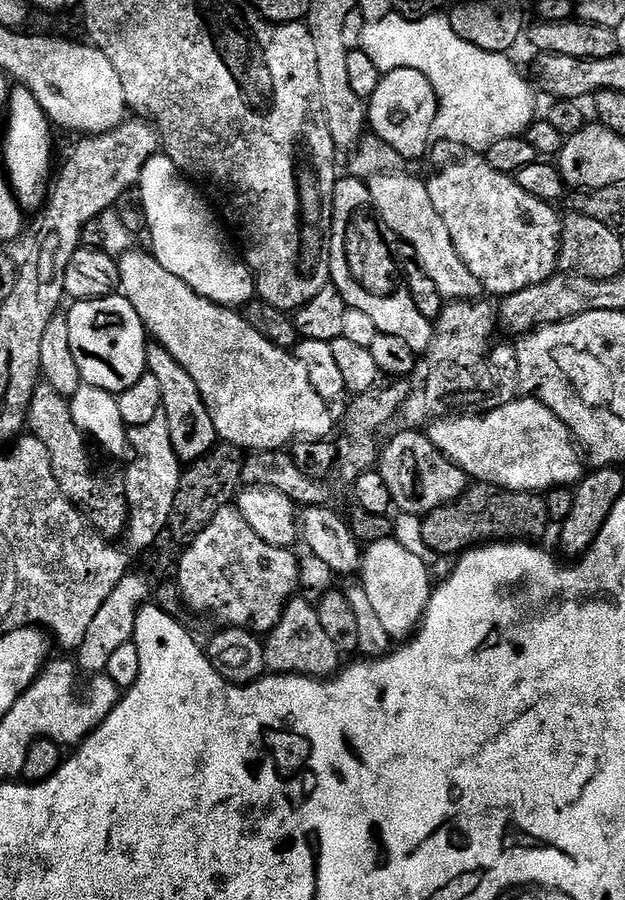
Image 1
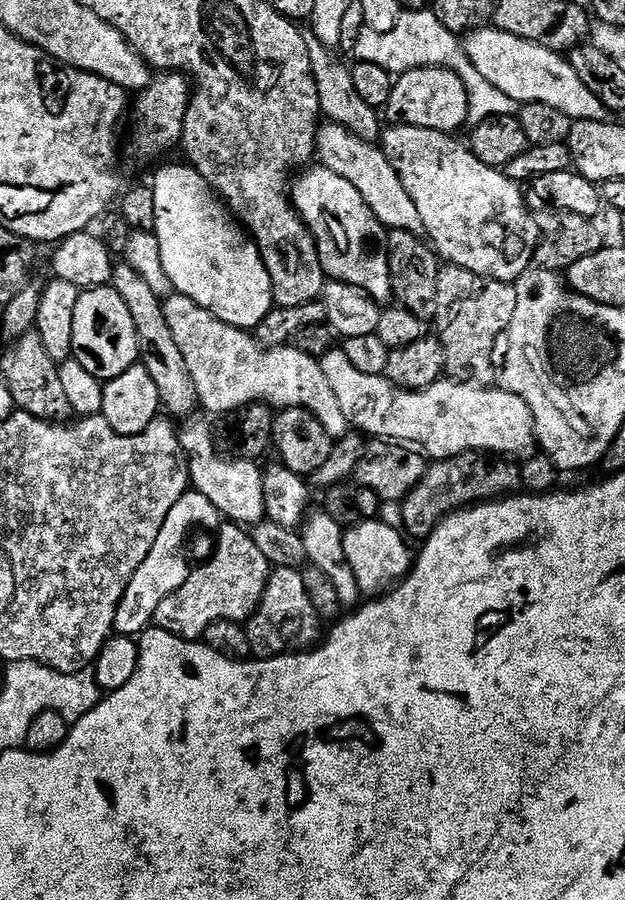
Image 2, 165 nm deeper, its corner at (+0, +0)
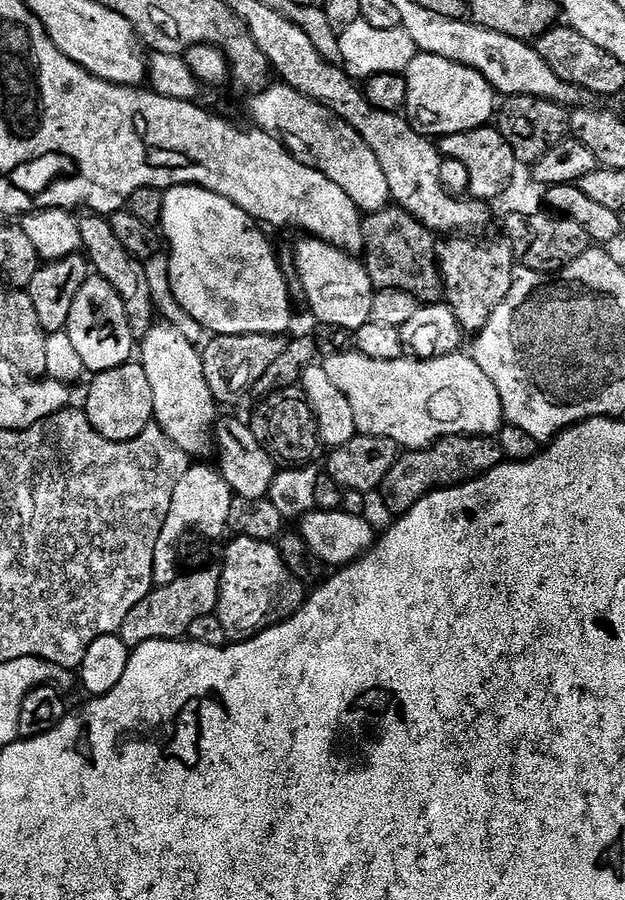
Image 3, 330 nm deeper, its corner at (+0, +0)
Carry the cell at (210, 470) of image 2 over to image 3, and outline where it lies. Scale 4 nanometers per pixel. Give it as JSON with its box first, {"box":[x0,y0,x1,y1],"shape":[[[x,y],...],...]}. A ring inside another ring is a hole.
{"box":[138,322,218,458],"shape":[[[167,322],[153,323],[152,329],[142,337],[138,360],[150,378],[154,394],[154,423],[170,437],[189,457],[200,458],[214,444],[214,425],[217,423],[218,405],[210,386],[206,386],[204,358],[201,349],[191,344],[182,330]]]}

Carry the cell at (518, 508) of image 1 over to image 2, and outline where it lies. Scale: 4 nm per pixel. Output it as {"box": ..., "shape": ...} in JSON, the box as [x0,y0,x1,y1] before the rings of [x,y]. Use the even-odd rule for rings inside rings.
{"box":[401,452,522,542],"shape":[[[463,452],[429,463],[424,477],[401,503],[403,531],[413,541],[423,542],[452,512],[477,502],[491,502],[519,493],[522,488],[520,464],[511,464],[508,460],[511,459],[487,452]]]}

